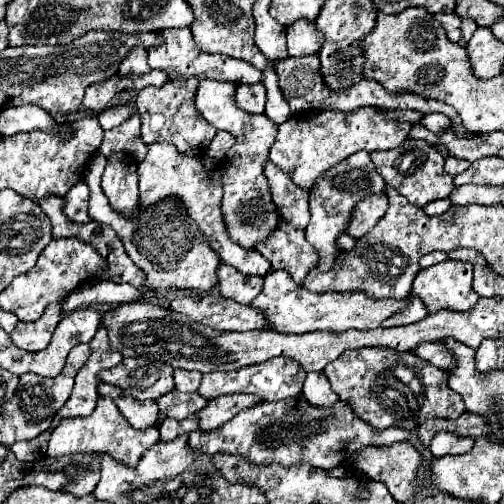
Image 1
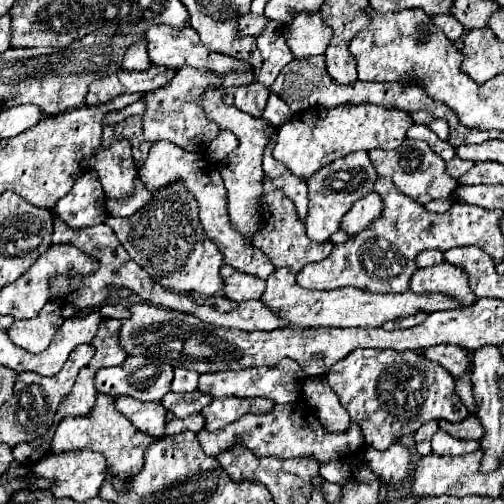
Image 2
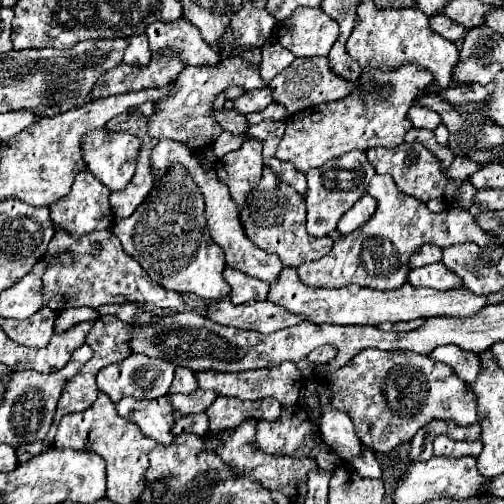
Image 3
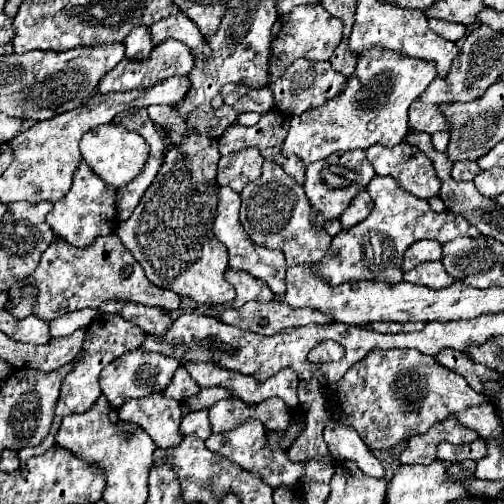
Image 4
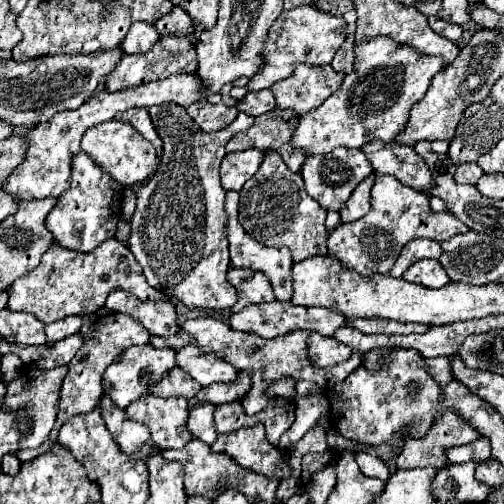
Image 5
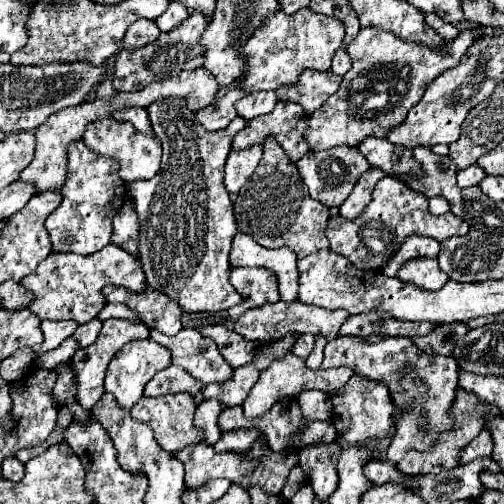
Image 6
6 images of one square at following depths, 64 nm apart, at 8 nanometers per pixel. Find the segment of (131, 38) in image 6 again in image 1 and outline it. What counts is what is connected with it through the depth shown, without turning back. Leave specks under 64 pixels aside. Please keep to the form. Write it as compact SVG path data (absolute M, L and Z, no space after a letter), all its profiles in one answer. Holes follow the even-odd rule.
M132 48L128 56L122 60L118 74L120 76L140 76L150 70L148 60L146 60L146 50L144 48Z

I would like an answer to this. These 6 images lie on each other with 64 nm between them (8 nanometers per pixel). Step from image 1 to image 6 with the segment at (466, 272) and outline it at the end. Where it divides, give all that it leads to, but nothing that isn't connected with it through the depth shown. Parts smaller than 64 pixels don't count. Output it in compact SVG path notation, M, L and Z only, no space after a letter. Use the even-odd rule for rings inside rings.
M414 258L408 260L396 274L402 282L410 282L424 290L438 290L448 282L448 276L440 270L434 258Z

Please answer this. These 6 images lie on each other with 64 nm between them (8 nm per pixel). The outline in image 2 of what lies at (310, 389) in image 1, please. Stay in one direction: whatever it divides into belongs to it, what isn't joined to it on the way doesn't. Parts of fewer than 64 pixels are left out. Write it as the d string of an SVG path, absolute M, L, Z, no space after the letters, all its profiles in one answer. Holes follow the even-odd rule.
M308 378L304 384L304 400L316 412L316 416L322 422L322 426L326 428L326 432L342 434L350 428L350 416L340 406L338 396L332 392L332 388L328 388L326 380Z

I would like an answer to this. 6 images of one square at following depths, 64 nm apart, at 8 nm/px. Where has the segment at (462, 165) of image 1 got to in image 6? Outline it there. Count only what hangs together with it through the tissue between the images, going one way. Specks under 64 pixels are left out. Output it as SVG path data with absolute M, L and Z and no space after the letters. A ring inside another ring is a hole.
M472 164L470 168L466 170L460 170L458 172L458 186L460 188L468 188L468 186L478 186L482 182L482 178L486 176L486 172L478 166L478 164Z

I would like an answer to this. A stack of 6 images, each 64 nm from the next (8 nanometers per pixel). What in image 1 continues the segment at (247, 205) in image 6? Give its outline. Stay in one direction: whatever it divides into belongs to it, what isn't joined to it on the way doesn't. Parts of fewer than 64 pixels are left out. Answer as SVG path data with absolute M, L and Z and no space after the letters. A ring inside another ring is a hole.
M278 214L276 230L264 242L258 242L256 250L268 258L276 270L286 270L296 284L302 284L308 268L318 264L318 254L304 238L304 230L294 228L282 218L282 214Z

